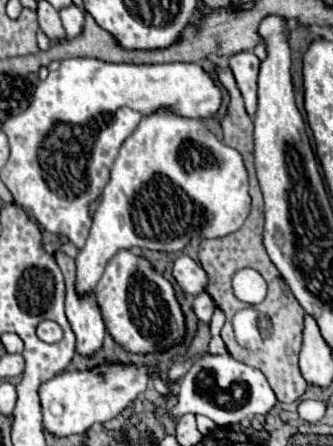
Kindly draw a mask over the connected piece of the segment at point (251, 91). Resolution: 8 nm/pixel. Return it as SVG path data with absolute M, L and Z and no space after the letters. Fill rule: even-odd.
M241 51L237 55L229 57L229 67L235 75L237 87L243 95L245 109L253 117L257 111L257 73L259 73L261 61L251 51Z

